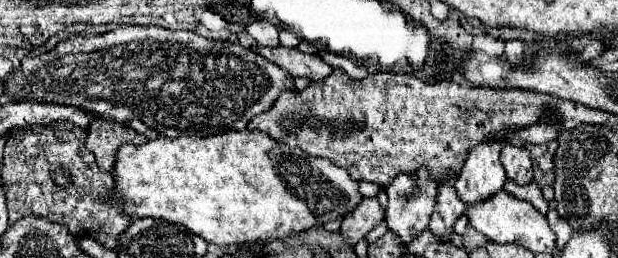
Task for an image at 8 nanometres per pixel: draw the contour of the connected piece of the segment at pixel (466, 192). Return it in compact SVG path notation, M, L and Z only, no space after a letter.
M491 136L469 150L463 170L455 182L455 190L463 196L465 204L473 204L503 190L507 176L503 164L499 162L501 146L503 140Z

